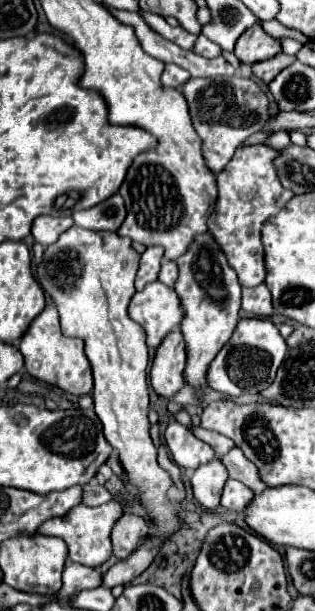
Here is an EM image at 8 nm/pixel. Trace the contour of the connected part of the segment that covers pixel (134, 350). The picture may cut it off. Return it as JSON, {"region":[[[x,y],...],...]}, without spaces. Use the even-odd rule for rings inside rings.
{"region":[[[73,225],[51,243],[51,247],[45,247],[43,261],[37,267],[39,285],[57,305],[63,335],[85,341],[85,355],[91,361],[95,379],[95,413],[103,423],[105,439],[115,449],[127,479],[139,489],[139,497],[155,521],[149,541],[143,543],[135,555],[115,563],[107,573],[103,573],[101,585],[107,589],[127,585],[141,575],[153,561],[161,539],[169,537],[183,523],[177,507],[167,499],[167,489],[173,481],[167,471],[157,465],[157,449],[149,437],[149,349],[145,345],[145,331],[129,317],[127,309],[135,293],[133,279],[139,259],[141,255],[131,247],[131,239],[113,231],[91,231]]]}

